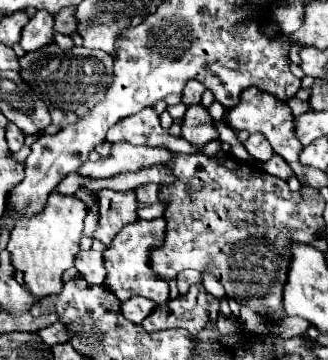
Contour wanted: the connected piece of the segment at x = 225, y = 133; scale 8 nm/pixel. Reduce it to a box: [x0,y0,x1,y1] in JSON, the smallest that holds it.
[215,121,239,146]

